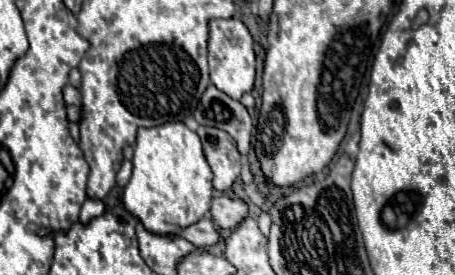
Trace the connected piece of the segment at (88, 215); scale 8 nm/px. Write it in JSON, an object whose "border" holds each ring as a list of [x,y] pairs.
{"border":[[[86,198],[86,202],[82,204],[82,212],[80,212],[80,222],[88,222],[100,214],[104,214],[106,206],[102,200],[94,200],[94,198]]]}

